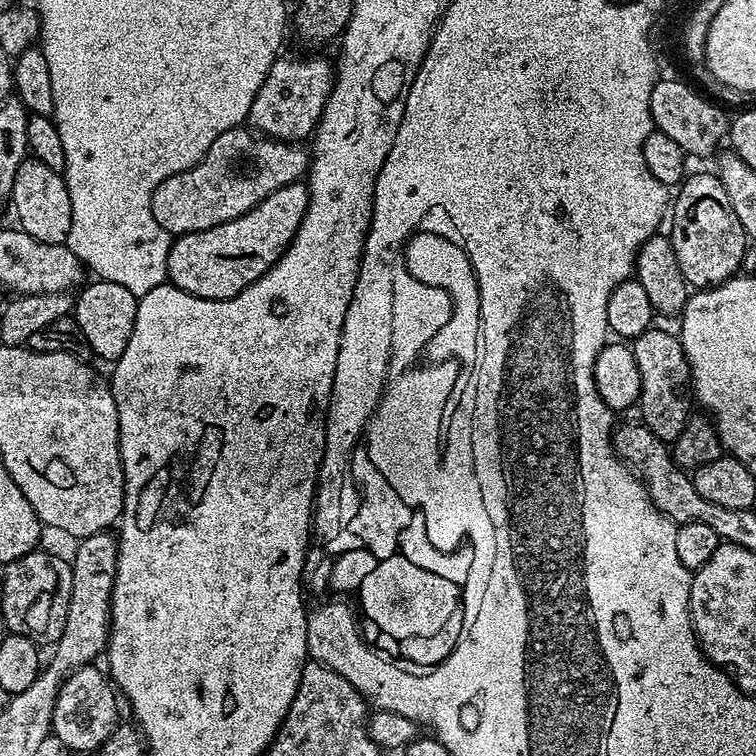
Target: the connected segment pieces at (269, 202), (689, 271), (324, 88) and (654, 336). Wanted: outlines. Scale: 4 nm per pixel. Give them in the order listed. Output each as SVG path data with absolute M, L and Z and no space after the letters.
M307 183L287 184L274 190L274 194L270 194L270 198L258 202L258 206L246 210L246 214L242 214L230 222L222 222L222 226L214 226L210 230L198 230L185 236L175 237L168 255L167 283L173 284L186 294L194 294L198 298L210 298L211 300L225 300L234 298L234 294L242 294L242 290L246 290L246 286L250 286L255 280L262 278L262 274L266 274L282 258L282 254L296 236L298 226L306 214L307 205Z
M711 171L696 172L691 176L692 173L679 185L680 193L677 196L675 193L671 201L670 239L686 282L693 289L703 290L730 280L741 271L744 249L749 247L750 241L730 206L719 177Z
M287 54L277 56L274 66L270 66L266 82L262 82L262 90L254 94L254 106L250 106L247 123L257 133L274 140L307 141L315 133L333 79L334 64L331 59L308 56L305 60L299 60L298 57Z
M653 326L638 334L630 344L634 362L638 362L638 374L642 374L642 390L638 401L639 419L659 440L671 442L682 434L688 417L694 412L692 375L686 362L686 354L680 345L679 335Z

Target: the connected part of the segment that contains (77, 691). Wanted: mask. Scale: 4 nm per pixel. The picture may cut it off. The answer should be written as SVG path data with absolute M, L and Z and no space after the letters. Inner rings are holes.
M85 666L82 668L76 668L72 671L69 676L64 679L62 682L62 686L58 690L58 698L54 702L54 714L52 715L52 731L51 735L53 737L57 736L58 739L61 740L62 743L65 744L66 747L69 748L72 752L92 752L95 750L103 749L104 743L106 742L106 738L110 738L110 734L113 732L113 730L116 729L117 723L118 723L118 717L116 717L116 696L118 700L118 692L115 687L110 683L109 677L107 675L104 675L100 673L97 668L94 666Z

